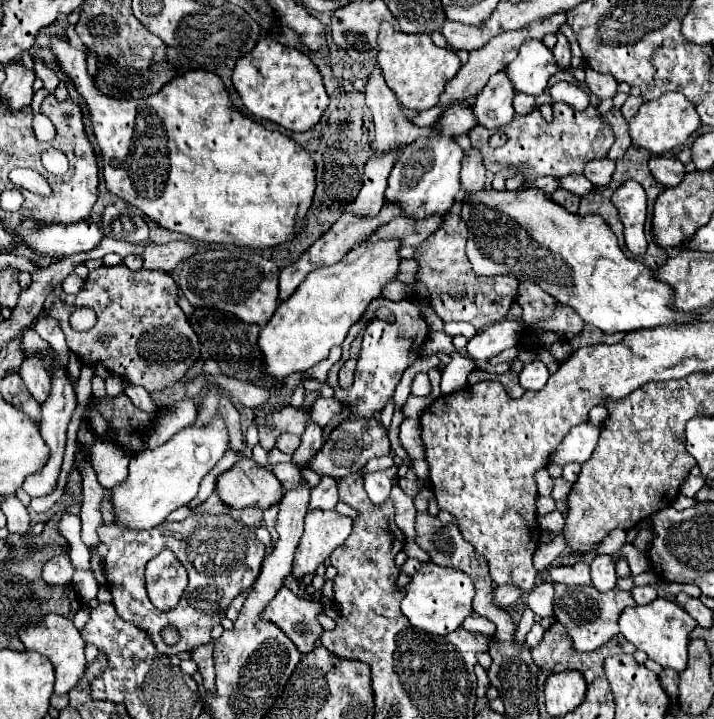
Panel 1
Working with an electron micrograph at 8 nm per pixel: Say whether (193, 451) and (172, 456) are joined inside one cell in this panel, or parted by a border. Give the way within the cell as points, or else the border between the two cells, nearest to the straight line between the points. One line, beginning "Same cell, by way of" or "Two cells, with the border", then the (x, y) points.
Same cell, by way of (183, 455)

